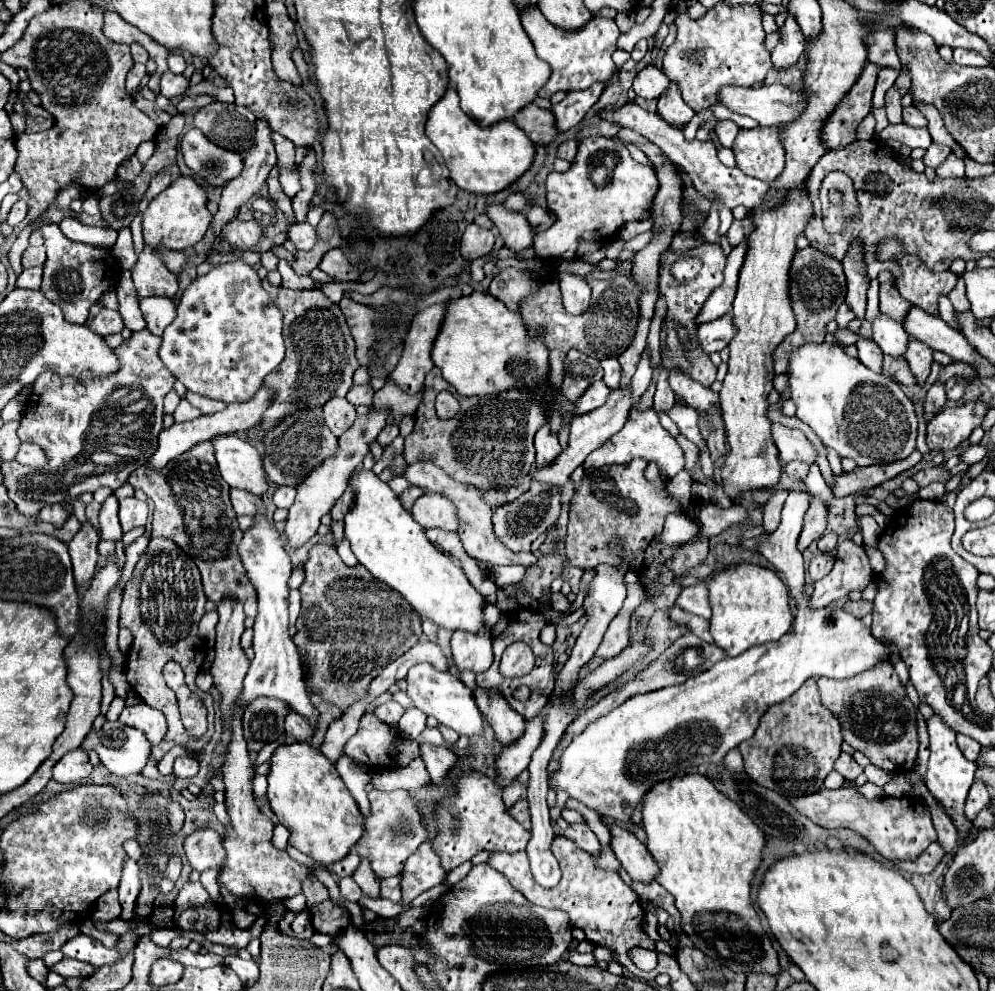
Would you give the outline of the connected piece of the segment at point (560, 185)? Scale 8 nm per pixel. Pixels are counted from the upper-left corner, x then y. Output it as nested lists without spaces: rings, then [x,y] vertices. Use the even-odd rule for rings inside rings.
[[[588,136],[582,138],[578,144],[578,154],[570,166],[568,172],[552,172],[546,180],[546,198],[548,198],[548,208],[554,214],[554,224],[546,230],[534,236],[534,250],[540,258],[574,258],[578,240],[608,240],[612,238],[620,226],[628,220],[644,220],[648,216],[642,216],[648,204],[654,200],[658,190],[658,180],[656,174],[650,166],[638,164],[632,160],[630,152],[626,150],[624,144],[618,140],[614,142],[612,138],[604,136]]]

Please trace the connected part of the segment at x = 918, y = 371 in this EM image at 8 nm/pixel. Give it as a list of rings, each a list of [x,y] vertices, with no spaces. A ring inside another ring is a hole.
[[[910,340],[908,342],[908,350],[906,350],[906,360],[910,362],[910,368],[918,380],[918,386],[922,388],[926,378],[930,376],[930,366],[934,362],[934,350],[930,350],[930,346],[926,346],[924,342],[918,340]]]

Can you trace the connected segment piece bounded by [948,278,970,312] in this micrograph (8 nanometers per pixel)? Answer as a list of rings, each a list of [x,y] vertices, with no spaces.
[[[962,278],[958,280],[958,284],[954,286],[954,290],[952,290],[952,294],[950,294],[948,298],[950,298],[950,302],[952,302],[952,306],[954,306],[956,312],[966,312],[966,310],[970,308],[970,302],[968,302],[966,292],[964,292],[964,282],[962,282]]]

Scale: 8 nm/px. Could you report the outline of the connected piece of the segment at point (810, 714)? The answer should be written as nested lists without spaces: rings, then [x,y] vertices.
[[[810,678],[788,702],[770,706],[762,716],[756,734],[742,742],[738,750],[744,756],[744,770],[754,782],[786,798],[798,798],[822,788],[824,778],[832,772],[834,762],[840,756],[840,744],[842,734],[838,718],[822,706],[816,680]]]

